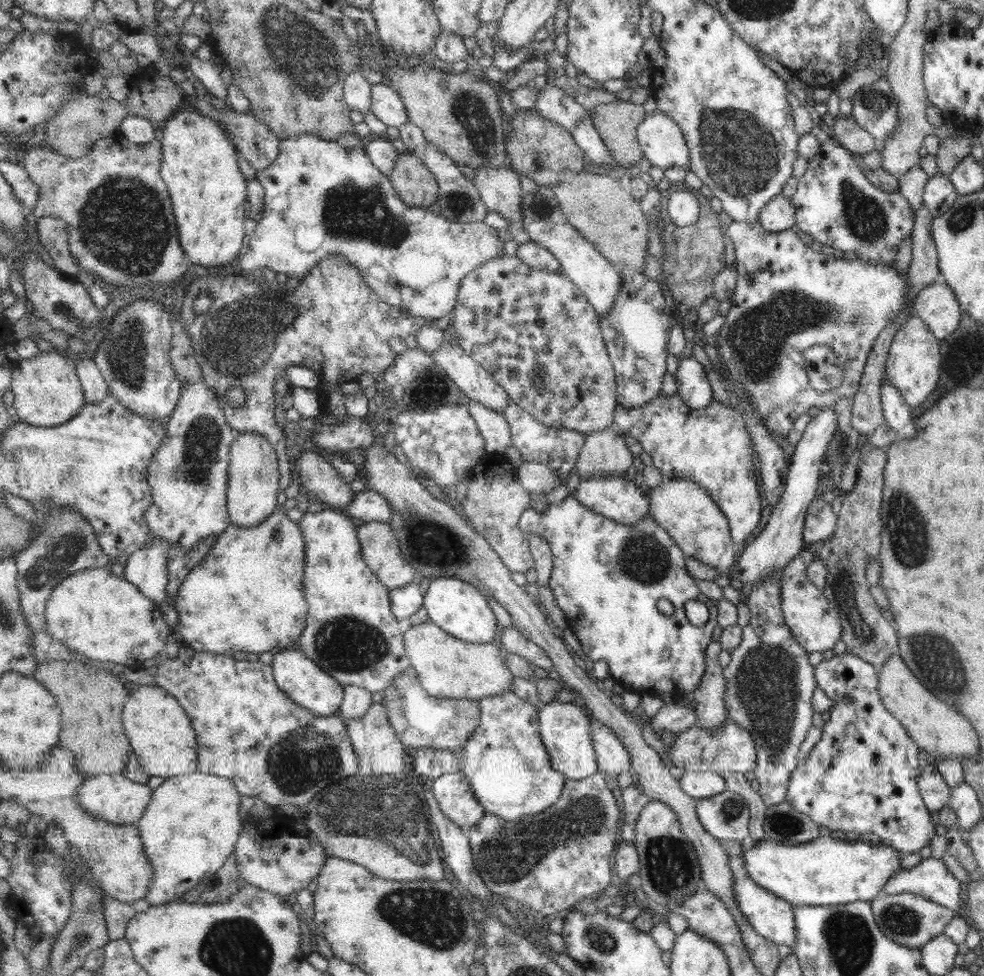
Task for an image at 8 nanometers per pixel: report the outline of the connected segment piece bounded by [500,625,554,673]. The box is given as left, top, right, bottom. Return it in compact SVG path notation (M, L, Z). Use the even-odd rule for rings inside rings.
M513 625L503 628L501 643L503 652L513 653L525 658L527 661L536 665L537 668L546 673L550 668L554 668L553 660L547 655L547 652L535 642L528 640L522 632Z

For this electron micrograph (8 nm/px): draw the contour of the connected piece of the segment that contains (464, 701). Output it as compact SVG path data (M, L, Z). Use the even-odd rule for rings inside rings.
M408 669L392 682L379 700L389 712L390 723L407 747L435 747L457 750L474 735L482 722L479 701L467 698L437 698L423 689L419 674Z

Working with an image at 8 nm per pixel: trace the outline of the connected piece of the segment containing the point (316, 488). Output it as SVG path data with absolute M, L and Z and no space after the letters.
M309 450L301 452L297 465L300 468L301 485L315 495L318 502L325 502L345 512L356 494L349 483L342 479L333 463Z

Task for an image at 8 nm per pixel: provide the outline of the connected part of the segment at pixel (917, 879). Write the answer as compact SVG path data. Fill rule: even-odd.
M923 858L909 868L898 868L895 874L883 885L882 892L888 895L911 893L919 895L961 914L959 899L960 882L950 874L941 859Z

